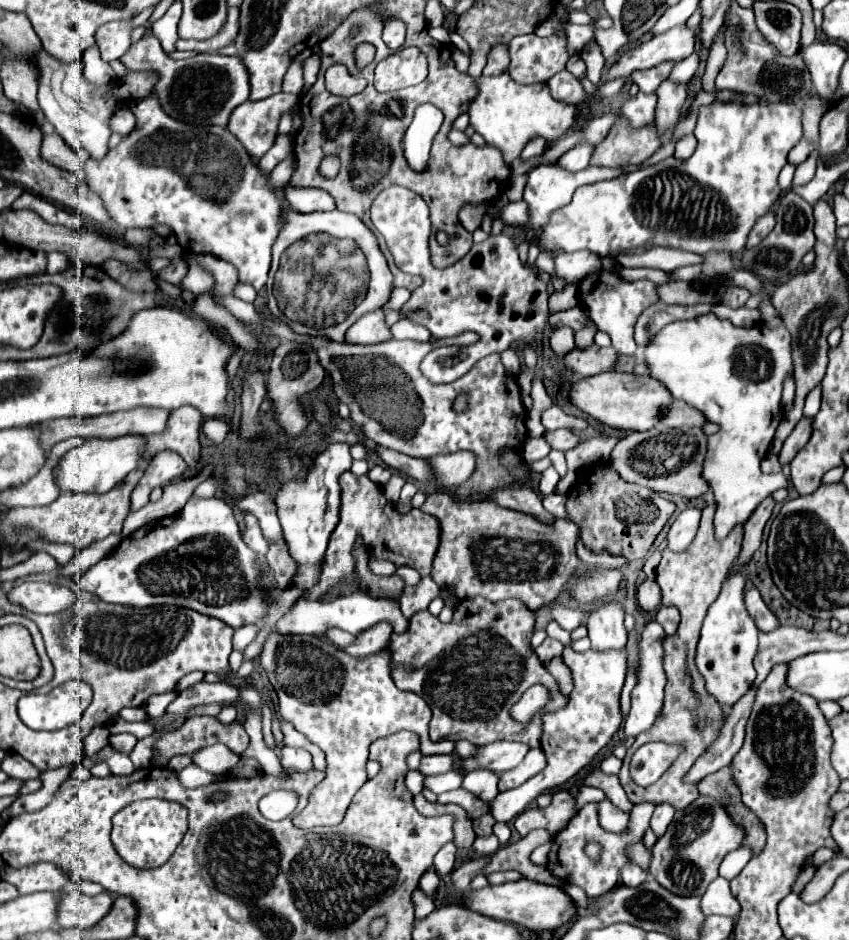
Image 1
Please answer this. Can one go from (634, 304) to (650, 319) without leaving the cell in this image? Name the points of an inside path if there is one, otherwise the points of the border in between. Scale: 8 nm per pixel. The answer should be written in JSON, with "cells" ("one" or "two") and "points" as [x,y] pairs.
{"cells":"two","points":[[638,352],[638,346],[634,339],[635,322],[643,310],[659,301]]}

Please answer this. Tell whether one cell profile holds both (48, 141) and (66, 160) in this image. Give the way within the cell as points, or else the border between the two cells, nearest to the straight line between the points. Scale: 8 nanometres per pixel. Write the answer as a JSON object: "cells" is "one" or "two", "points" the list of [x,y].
{"cells":"one","points":[[56,151]]}

